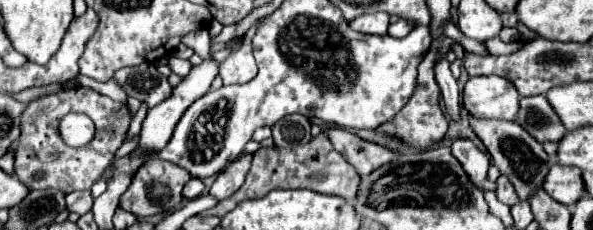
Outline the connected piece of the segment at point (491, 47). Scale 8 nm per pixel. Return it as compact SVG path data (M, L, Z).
M497 36L494 37L494 39L490 39L487 42L484 42L484 44L486 45L490 54L499 56L516 52L522 47L523 42L516 41L512 43L504 43Z

